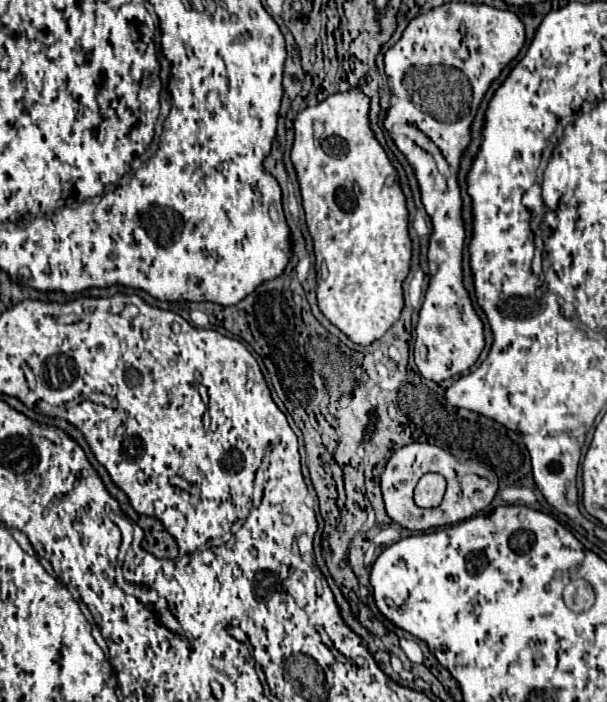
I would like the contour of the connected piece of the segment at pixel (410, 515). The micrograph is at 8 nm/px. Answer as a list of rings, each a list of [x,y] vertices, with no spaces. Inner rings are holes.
[[[412,443],[412,445],[398,449],[392,455],[392,459],[388,461],[388,465],[382,473],[382,493],[384,493],[386,513],[390,515],[392,521],[396,521],[398,525],[402,525],[410,531],[426,531],[432,527],[460,523],[464,519],[470,519],[484,507],[488,507],[492,503],[494,495],[498,493],[498,477],[488,465],[482,465],[478,461],[456,459],[454,455],[446,453],[444,449],[440,449],[436,445]],[[474,471],[482,471],[482,477],[476,475]],[[438,473],[442,473],[448,479],[448,489],[446,489],[446,479]],[[444,491],[446,491],[446,495],[444,495]],[[422,507],[436,507],[436,511],[434,511],[436,515],[428,515],[428,509],[422,509]]]

